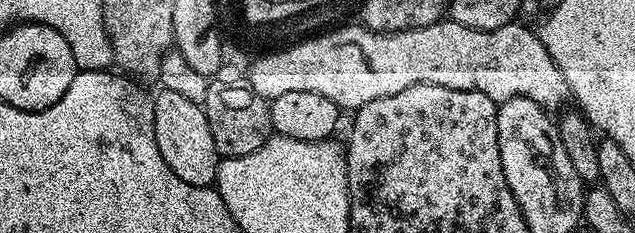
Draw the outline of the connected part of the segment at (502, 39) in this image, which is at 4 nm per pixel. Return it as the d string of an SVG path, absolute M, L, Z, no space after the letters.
M441 18L435 24L427 24L421 28L407 28L401 32L374 32L371 28L365 28L363 23L348 24L345 28L336 26L333 32L313 35L311 38L305 38L300 44L290 52L284 52L283 55L269 56L268 59L260 60L256 64L256 71L248 72L246 83L259 94L263 100L271 102L274 98L278 98L278 94L290 94L290 90L298 90L299 92L313 92L314 94L322 94L322 98L330 98L330 102L334 102L342 110L355 110L366 106L366 102L374 102L374 98L390 98L390 94L399 94L400 91L406 90L406 86L418 86L419 84L433 84L434 86L446 86L450 90L470 90L478 94L486 94L486 98L490 98L496 105L505 104L510 98L530 98L530 102L538 102L545 110L553 110L552 108L563 109L564 103L569 103L570 93L566 78L562 78L562 70L558 70L558 66L554 62L554 58L550 58L550 50L546 50L546 46L542 46L539 35L535 31L532 32L528 28L523 28L520 22L513 22L502 26L498 30L478 30L470 26L462 26L458 22L454 22L451 18Z

